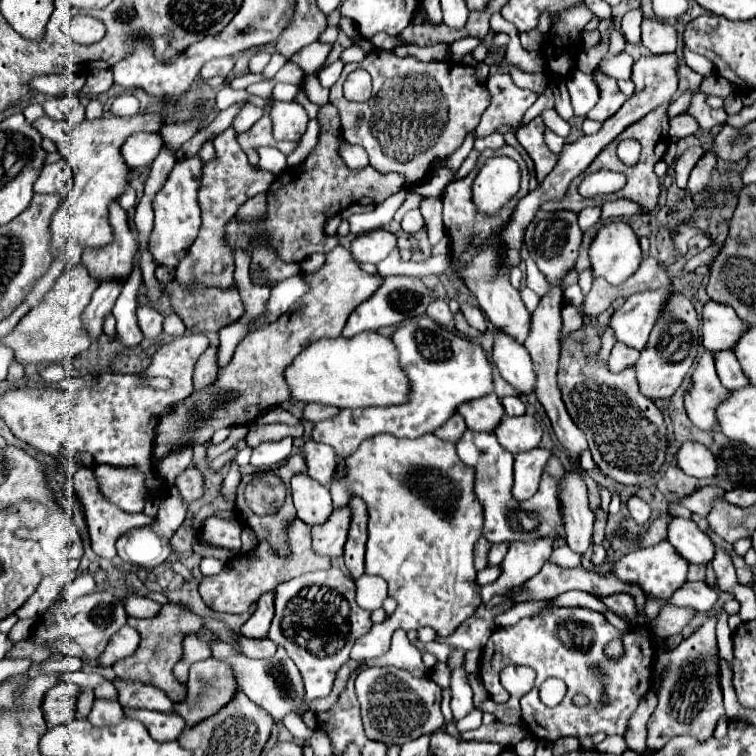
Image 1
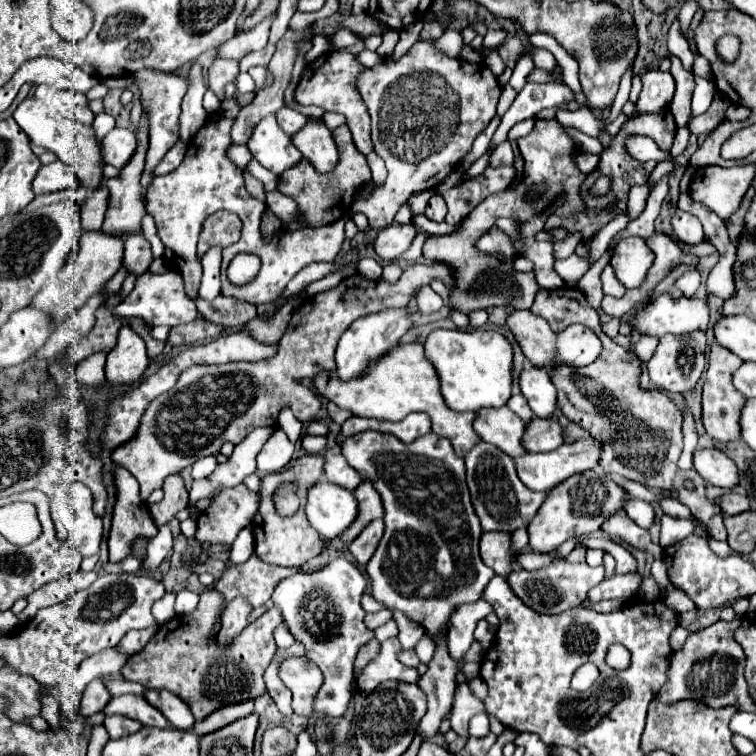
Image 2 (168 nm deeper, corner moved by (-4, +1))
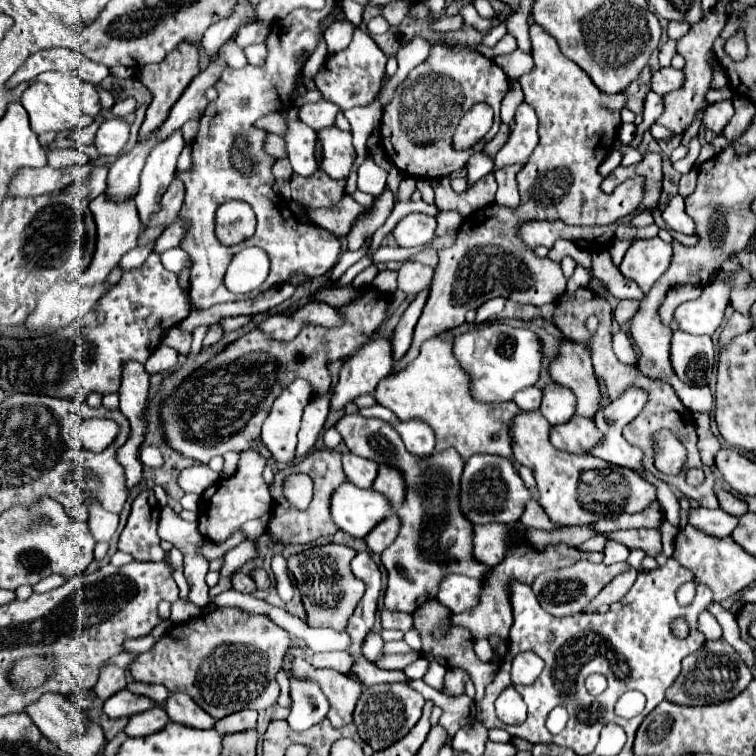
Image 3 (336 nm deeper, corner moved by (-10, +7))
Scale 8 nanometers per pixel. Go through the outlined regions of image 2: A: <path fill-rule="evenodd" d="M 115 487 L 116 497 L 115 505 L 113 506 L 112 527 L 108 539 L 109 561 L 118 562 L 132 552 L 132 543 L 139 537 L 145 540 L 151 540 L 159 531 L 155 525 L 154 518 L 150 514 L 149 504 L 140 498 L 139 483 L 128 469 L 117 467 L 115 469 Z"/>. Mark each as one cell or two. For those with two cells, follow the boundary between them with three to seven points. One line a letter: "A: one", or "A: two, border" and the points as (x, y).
A: one

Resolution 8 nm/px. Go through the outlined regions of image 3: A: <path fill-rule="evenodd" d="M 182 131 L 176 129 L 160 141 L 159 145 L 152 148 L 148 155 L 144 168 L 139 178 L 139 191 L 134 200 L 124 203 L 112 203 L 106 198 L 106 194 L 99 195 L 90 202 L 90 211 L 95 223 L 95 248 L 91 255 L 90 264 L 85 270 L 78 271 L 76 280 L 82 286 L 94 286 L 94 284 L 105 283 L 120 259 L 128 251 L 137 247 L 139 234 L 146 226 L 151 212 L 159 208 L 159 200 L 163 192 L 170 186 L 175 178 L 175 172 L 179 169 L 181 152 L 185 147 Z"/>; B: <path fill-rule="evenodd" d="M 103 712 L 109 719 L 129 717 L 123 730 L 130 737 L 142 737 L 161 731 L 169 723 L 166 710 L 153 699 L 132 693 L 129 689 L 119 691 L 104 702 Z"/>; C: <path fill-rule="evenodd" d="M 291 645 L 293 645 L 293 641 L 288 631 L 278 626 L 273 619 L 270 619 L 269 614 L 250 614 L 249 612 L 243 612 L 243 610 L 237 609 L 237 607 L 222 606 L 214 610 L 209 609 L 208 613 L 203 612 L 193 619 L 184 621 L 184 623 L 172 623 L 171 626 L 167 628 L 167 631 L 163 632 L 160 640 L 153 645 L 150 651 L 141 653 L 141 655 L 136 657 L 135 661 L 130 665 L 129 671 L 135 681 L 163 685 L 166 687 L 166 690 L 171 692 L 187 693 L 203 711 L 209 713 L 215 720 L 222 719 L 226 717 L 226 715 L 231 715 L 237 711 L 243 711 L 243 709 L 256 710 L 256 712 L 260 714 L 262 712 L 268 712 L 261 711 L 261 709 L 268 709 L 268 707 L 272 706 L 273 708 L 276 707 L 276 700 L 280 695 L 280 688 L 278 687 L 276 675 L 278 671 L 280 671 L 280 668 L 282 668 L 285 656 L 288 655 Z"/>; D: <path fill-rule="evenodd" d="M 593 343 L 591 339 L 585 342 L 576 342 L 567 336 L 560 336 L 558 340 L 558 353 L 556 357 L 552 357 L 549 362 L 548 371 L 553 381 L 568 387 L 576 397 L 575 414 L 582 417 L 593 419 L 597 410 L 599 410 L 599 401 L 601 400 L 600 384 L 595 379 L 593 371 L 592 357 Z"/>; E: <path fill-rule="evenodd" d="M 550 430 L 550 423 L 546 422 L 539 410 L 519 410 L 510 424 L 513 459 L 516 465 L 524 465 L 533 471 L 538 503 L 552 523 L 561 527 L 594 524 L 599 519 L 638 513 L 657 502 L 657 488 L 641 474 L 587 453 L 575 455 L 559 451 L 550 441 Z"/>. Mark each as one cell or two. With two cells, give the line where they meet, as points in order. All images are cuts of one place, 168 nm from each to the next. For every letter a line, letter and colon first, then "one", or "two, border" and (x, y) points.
A: two, border (133, 200), (139, 221), (144, 226)
B: two, border (159, 706), (153, 706), (148, 710), (136, 712), (129, 717)
C: one
D: one
E: one

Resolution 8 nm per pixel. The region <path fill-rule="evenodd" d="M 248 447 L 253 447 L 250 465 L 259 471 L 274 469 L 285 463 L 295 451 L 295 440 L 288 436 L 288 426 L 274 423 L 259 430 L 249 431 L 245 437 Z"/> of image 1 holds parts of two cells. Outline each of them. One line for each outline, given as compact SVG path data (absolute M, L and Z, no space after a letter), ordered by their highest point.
M274 423L259 430L249 431L245 437L248 447L256 447L270 441L282 440L288 437L288 426L284 423Z
M288 436L282 438L282 440L270 441L253 447L250 465L259 471L272 470L281 463L285 463L285 460L294 453L295 448L292 449L292 444L295 444L295 440Z

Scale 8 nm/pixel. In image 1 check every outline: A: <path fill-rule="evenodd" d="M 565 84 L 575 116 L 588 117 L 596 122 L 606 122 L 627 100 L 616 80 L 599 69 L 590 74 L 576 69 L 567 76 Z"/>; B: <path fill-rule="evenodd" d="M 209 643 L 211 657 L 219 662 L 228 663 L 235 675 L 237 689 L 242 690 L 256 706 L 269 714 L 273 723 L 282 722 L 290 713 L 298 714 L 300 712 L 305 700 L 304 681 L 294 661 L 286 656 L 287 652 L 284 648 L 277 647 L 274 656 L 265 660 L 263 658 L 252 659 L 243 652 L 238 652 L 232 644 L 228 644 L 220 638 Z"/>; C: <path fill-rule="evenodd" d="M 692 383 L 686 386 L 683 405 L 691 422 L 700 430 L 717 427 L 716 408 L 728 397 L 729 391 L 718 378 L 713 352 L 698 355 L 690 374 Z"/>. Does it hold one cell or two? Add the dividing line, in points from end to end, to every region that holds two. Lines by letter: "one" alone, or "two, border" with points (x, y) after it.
A: two, border (593, 73), (592, 75), (599, 90), (599, 98), (587, 116)
B: one
C: one

